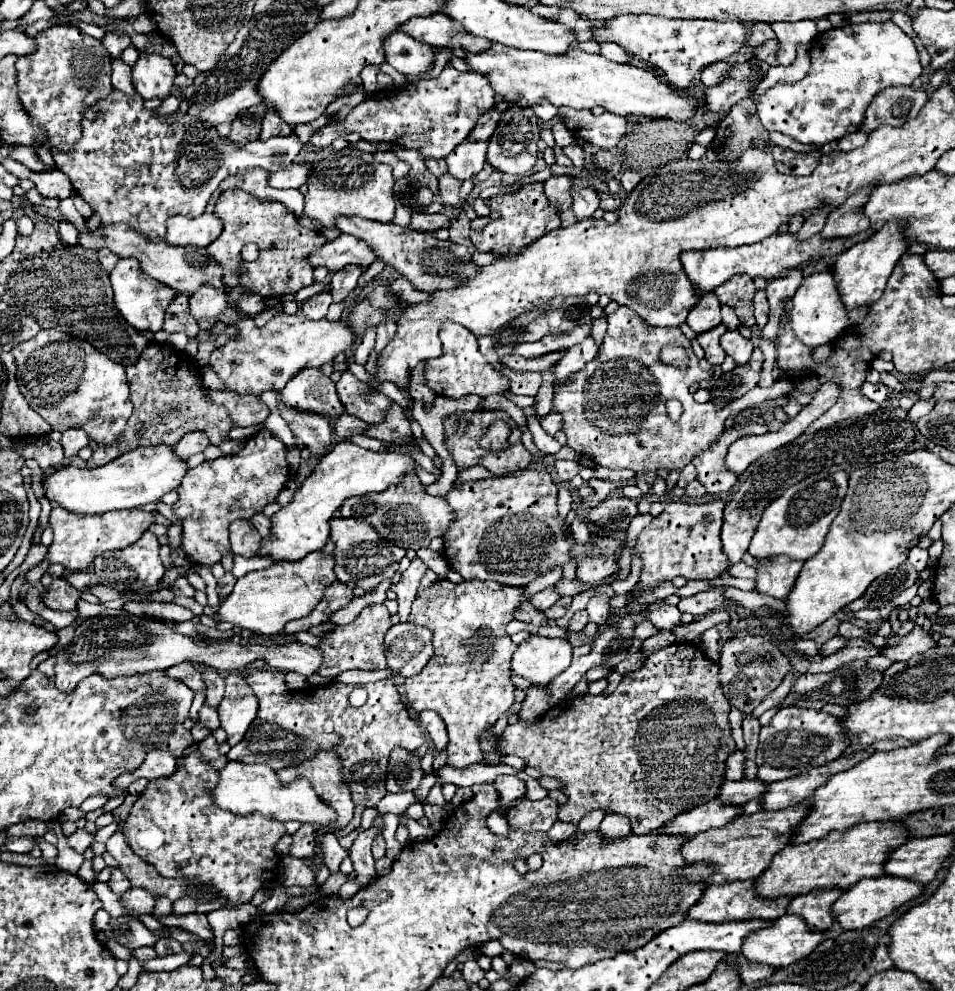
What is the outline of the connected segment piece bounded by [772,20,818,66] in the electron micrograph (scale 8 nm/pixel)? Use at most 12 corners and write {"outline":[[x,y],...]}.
{"outline":[[814,20],[774,22],[778,62],[790,66],[796,46],[818,36]]}

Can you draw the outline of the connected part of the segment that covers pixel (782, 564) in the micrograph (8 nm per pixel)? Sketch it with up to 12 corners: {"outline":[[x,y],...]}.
{"outline":[[760,558],[756,590],[784,600],[804,562]]}

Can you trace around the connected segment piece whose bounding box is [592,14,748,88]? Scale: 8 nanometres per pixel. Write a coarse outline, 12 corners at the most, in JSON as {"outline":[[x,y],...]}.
{"outline":[[622,14],[592,40],[676,88],[746,46],[744,22]]}

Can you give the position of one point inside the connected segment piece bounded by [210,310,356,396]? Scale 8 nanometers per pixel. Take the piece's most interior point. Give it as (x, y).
(260, 359)

